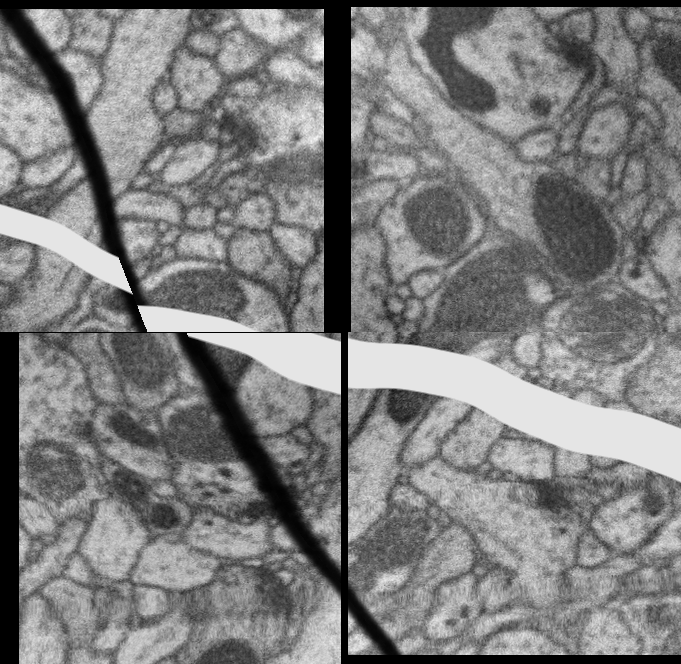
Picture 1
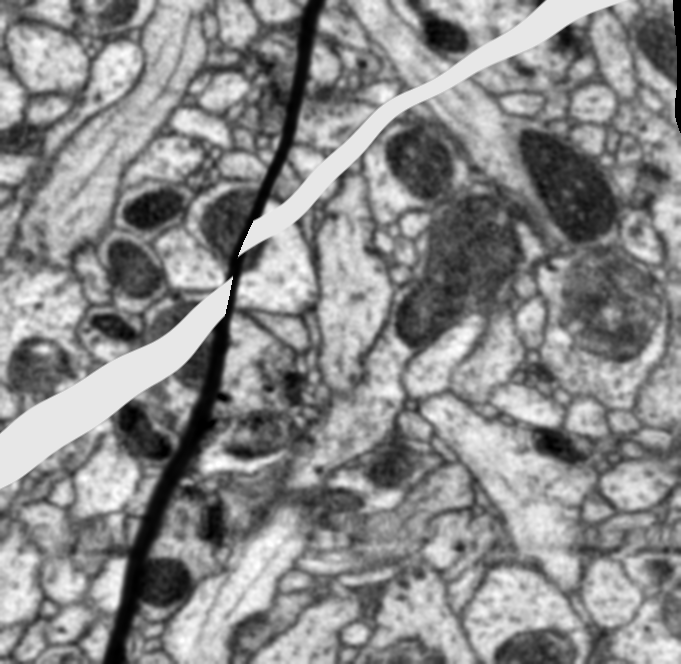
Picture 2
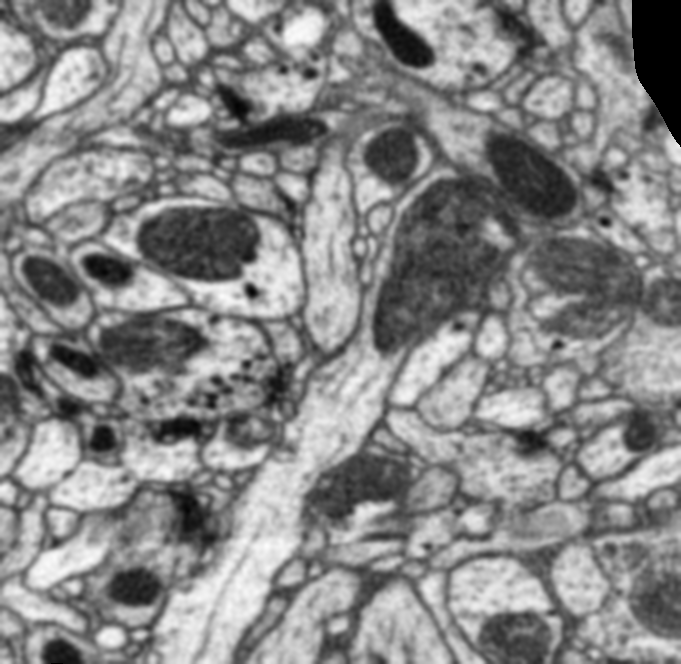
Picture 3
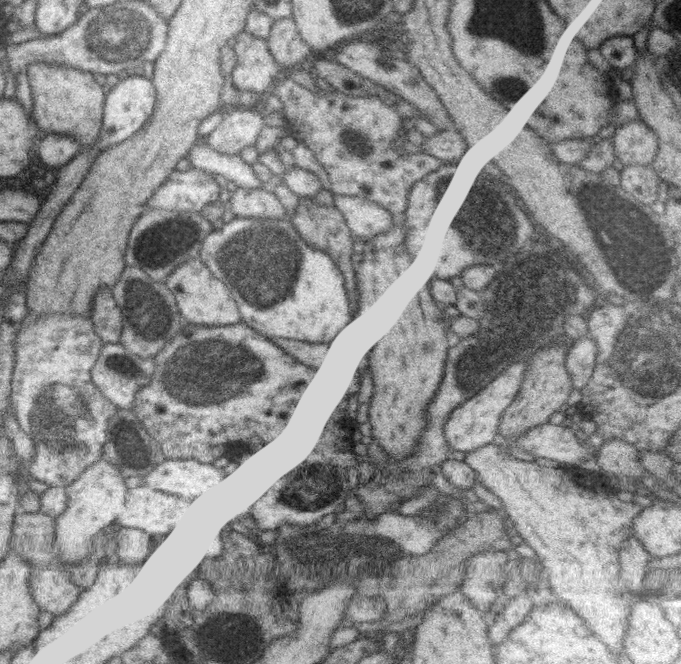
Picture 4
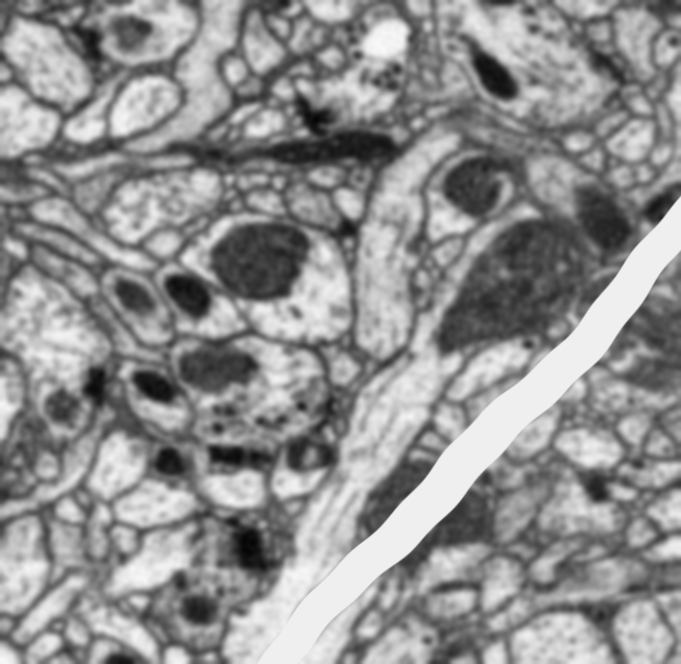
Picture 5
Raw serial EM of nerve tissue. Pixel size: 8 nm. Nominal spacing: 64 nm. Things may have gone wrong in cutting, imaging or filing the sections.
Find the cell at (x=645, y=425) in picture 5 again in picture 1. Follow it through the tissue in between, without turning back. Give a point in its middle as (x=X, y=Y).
(x=571, y=459)

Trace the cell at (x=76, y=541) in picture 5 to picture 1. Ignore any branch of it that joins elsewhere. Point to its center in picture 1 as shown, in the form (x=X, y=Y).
(x=72, y=603)

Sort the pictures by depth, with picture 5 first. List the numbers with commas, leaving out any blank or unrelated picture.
5, 3, 1, 2, 4

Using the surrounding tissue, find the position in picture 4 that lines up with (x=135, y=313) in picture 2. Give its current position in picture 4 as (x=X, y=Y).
(x=149, y=352)

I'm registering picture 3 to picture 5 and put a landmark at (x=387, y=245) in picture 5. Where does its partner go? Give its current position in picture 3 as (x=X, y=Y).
(x=328, y=218)

